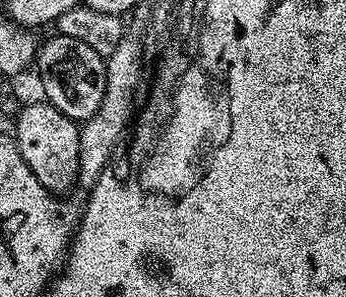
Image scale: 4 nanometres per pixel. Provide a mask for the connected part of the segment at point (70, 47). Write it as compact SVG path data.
M59 33L53 34L53 39L48 39L39 44L38 54L34 64L35 70L40 70L40 83L44 86L43 98L52 106L58 108L66 117L77 121L85 121L91 117L102 103L103 91L106 89L107 73L105 71L106 59L100 56L88 45L72 40Z

